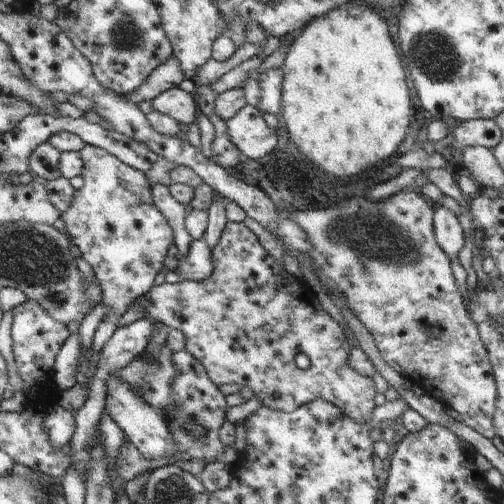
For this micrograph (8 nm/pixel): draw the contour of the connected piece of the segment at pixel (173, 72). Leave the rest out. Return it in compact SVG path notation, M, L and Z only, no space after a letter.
M169 58L167 62L163 62L161 66L157 66L145 80L145 84L141 84L137 88L137 92L133 94L127 94L125 98L139 104L141 100L153 100L157 98L159 94L167 92L167 90L173 90L179 86L179 82L185 80L183 76L183 70L179 66L179 60L177 58Z

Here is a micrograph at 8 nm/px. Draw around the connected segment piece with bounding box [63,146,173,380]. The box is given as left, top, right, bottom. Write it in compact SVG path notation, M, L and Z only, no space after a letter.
M85 146L77 152L83 168L83 186L75 190L69 210L63 214L63 224L79 248L81 258L91 266L91 272L101 286L103 304L109 306L109 314L95 330L91 342L91 360L85 378L93 378L95 362L103 344L117 330L115 320L127 312L127 308L153 288L155 274L163 270L163 258L173 244L173 232L167 220L155 210L151 200L151 184L147 176L119 158L111 156L97 146Z

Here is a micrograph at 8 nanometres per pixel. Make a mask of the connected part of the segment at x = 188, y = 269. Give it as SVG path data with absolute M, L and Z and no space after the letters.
M203 238L189 242L189 252L185 258L177 262L175 274L179 274L183 282L203 282L211 278L213 258L211 258L211 248Z

